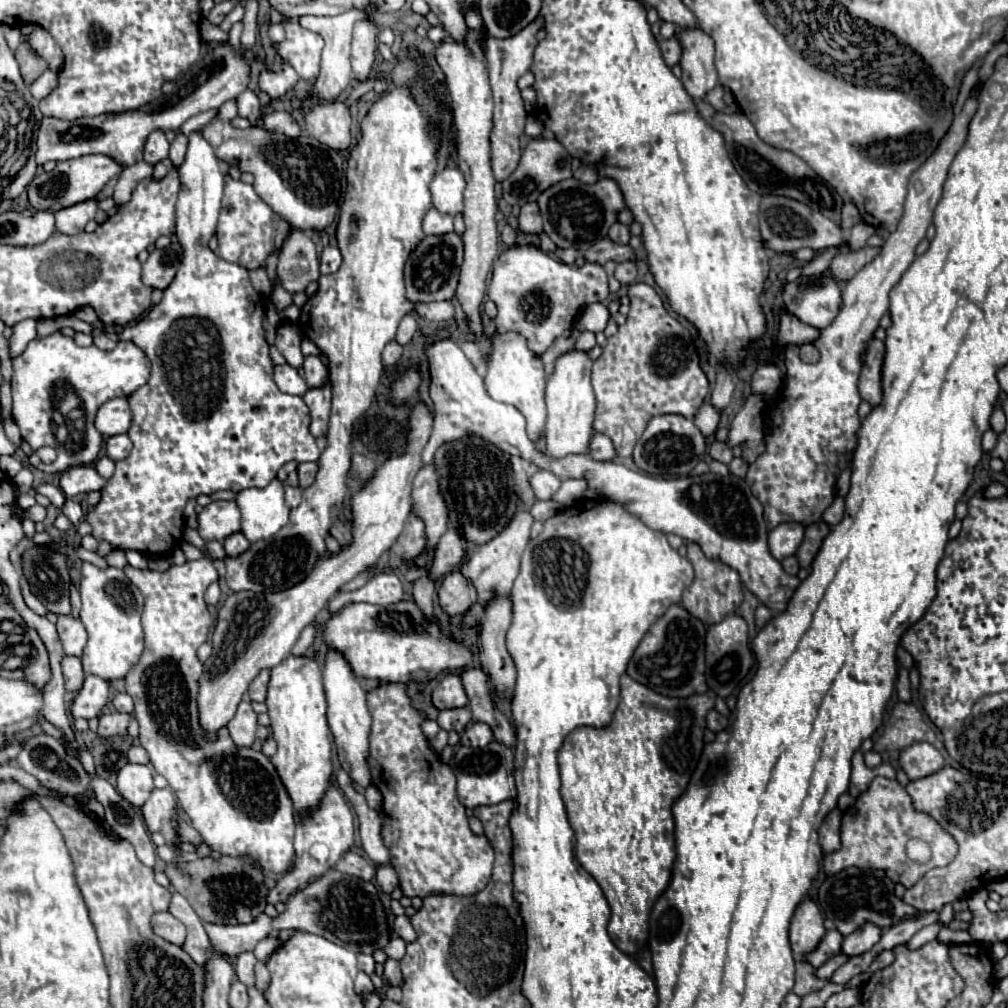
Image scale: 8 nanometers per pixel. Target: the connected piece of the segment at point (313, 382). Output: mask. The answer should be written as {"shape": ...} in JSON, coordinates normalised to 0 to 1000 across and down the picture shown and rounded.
{"shape":[[[315,353],[302,355],[302,377],[304,377],[306,385],[323,383],[327,379],[325,365],[319,361],[319,357]]]}

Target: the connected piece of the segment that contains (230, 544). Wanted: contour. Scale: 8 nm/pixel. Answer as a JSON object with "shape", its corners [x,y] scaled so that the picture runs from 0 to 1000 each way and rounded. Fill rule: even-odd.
{"shape":[[[238,528],[230,530],[222,536],[222,546],[224,546],[224,552],[228,552],[228,554],[234,554],[236,550],[244,548],[246,544],[248,544],[248,538]]]}

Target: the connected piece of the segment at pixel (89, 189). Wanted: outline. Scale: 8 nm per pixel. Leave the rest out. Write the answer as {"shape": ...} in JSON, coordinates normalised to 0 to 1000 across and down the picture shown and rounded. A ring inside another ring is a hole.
{"shape":[[[89,153],[89,155],[79,155],[73,159],[58,161],[52,171],[38,173],[30,183],[28,183],[28,198],[34,208],[50,208],[58,210],[60,206],[73,204],[77,200],[95,196],[99,188],[107,183],[111,175],[115,175],[121,169],[111,157],[101,155],[101,153]]]}

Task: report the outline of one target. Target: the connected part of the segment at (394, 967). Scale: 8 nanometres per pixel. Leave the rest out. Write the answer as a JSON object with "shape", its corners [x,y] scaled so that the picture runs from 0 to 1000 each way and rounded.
{"shape":[[[385,950],[385,954],[383,954],[383,970],[387,972],[387,976],[389,978],[397,978],[399,976],[399,966],[395,964],[395,954],[393,952],[387,952]]]}

